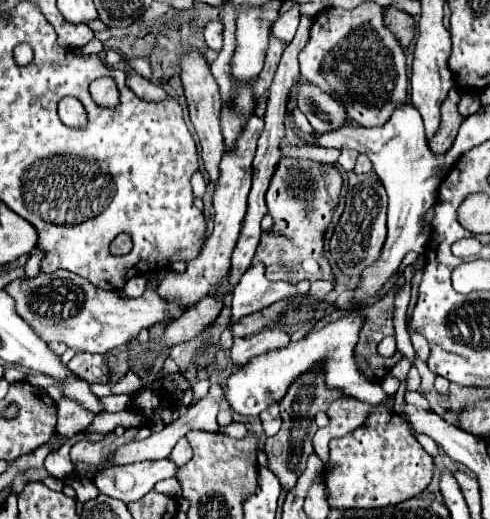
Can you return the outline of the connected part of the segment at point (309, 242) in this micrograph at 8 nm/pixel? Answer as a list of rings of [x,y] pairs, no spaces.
[[[281,158],[275,178],[267,190],[267,208],[275,224],[271,232],[261,236],[259,252],[255,254],[257,260],[265,262],[269,280],[283,280],[289,284],[297,284],[301,280],[335,280],[323,254],[323,234],[337,208],[341,184],[341,174],[333,164],[325,166],[311,160]]]

